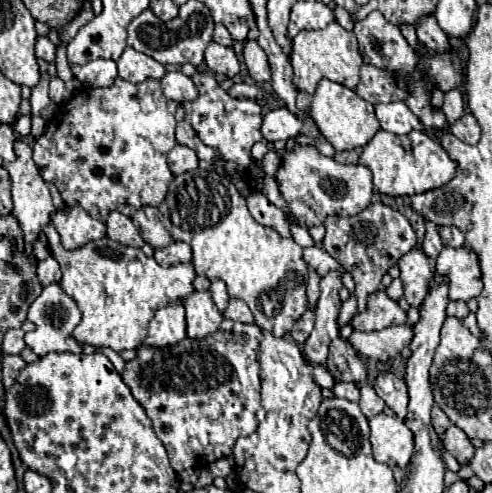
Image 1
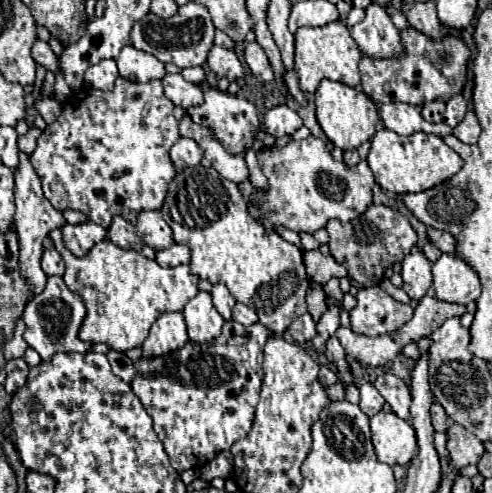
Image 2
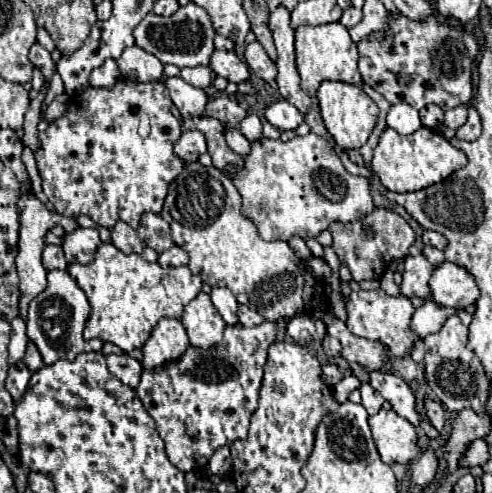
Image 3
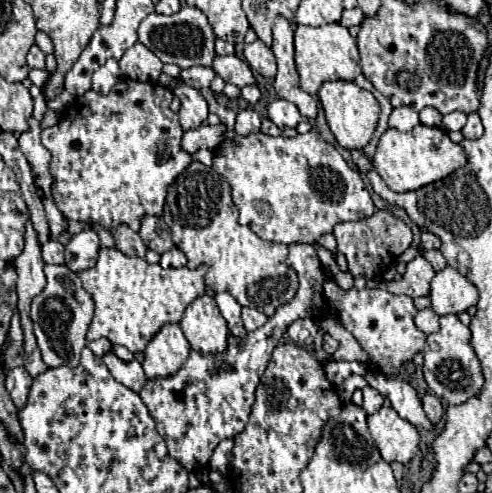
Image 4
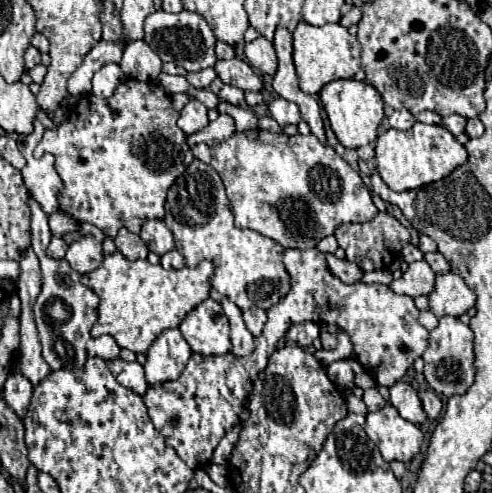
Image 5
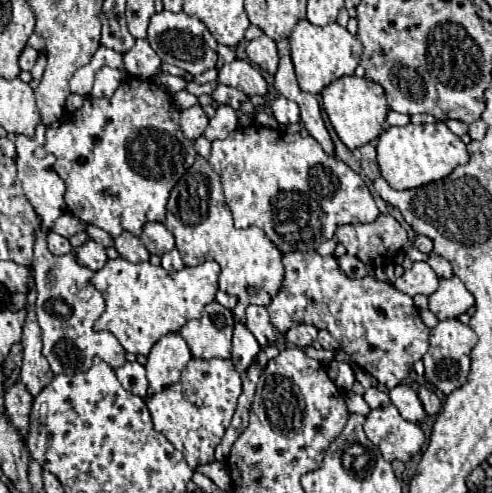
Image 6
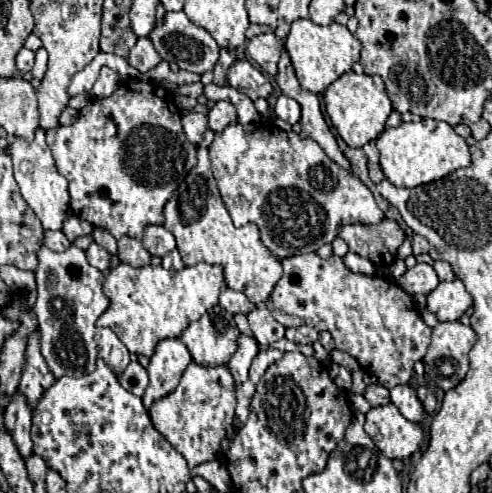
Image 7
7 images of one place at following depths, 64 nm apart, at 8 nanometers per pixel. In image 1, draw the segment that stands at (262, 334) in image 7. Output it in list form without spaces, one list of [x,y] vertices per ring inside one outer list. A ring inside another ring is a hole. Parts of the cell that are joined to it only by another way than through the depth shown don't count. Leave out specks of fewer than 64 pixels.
[[[230,300],[224,316],[236,322],[242,322],[242,324],[254,324],[254,316],[244,300]]]

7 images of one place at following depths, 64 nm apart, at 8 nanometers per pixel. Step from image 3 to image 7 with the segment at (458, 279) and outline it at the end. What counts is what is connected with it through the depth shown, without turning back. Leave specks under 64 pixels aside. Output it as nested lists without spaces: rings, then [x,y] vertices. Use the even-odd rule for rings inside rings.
[[[460,280],[440,282],[426,298],[426,308],[436,314],[440,322],[454,322],[472,306],[472,296]]]

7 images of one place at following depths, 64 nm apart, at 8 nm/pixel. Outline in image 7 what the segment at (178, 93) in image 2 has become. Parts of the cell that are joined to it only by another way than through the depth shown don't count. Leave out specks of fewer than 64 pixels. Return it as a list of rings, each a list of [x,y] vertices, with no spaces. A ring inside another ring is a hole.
[[[186,114],[182,116],[182,126],[184,126],[184,132],[186,132],[186,138],[192,142],[192,144],[200,144],[202,138],[204,138],[204,132],[208,130],[208,118],[206,114]]]

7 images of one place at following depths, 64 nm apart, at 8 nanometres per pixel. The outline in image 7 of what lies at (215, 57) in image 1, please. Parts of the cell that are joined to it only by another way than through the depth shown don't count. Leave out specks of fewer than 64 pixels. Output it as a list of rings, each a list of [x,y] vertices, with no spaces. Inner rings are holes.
[[[238,60],[232,64],[232,68],[228,70],[228,86],[244,92],[250,100],[268,98],[272,94],[272,84],[268,82],[268,78],[248,60]]]

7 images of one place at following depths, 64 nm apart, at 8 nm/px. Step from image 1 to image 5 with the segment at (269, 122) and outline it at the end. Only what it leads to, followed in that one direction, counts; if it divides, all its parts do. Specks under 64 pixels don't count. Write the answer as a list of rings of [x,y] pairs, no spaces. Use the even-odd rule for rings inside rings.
[[[276,98],[270,102],[270,116],[284,128],[286,124],[298,124],[300,122],[300,112],[294,102],[288,102],[284,98]]]

